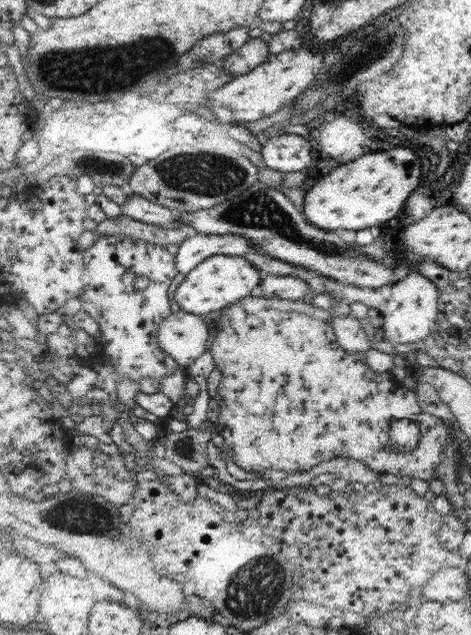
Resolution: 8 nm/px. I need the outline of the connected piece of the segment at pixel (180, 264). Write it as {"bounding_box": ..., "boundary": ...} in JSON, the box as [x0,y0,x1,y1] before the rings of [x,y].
{"bounding_box":[173,235,254,277],"boundary":[[[202,235],[192,236],[173,249],[175,269],[180,277],[198,267],[204,258],[214,254],[226,256],[242,256],[246,251],[254,251],[250,243],[242,237]]]}

